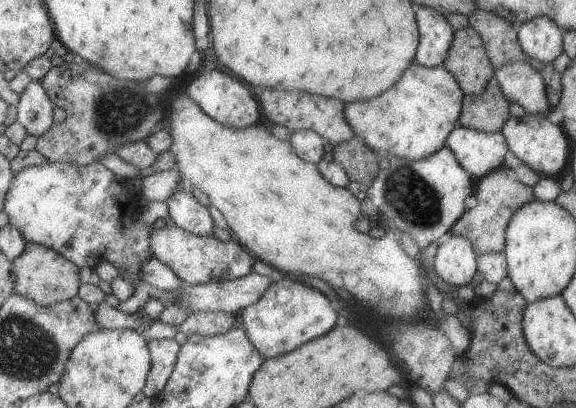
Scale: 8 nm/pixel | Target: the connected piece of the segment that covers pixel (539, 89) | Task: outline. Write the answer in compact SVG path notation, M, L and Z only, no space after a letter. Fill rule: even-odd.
M513 62L497 68L494 72L504 96L518 103L527 114L547 116L552 107L541 73L525 62Z

